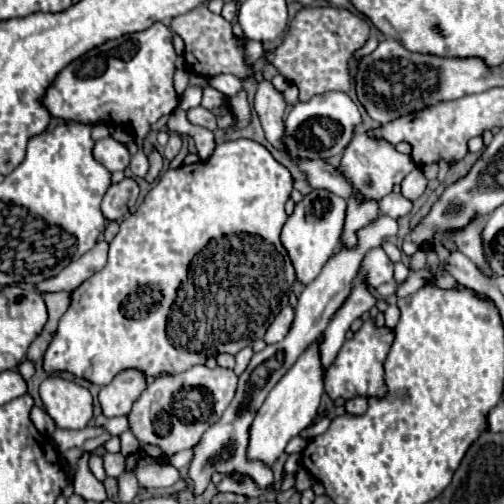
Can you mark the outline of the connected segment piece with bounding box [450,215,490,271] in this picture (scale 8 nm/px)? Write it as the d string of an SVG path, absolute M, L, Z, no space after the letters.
M474 215L472 223L468 223L468 227L460 229L460 231L452 231L450 239L456 243L458 251L464 253L470 261L474 261L482 271L490 271L488 261L484 259L484 251L482 251L482 243L480 243L480 235L486 223L486 215Z

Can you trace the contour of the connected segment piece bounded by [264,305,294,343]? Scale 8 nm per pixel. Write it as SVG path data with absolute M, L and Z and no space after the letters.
M286 305L278 315L276 319L272 321L272 325L268 327L266 335L264 335L264 341L266 343L278 343L286 337L286 333L290 331L292 327L292 321L294 321L294 309L290 305Z

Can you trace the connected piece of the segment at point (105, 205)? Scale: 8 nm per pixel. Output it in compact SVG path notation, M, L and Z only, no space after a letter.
M124 179L122 183L112 185L106 191L102 205L100 205L104 219L122 221L130 213L130 207L136 205L138 193L140 193L140 189L138 189L138 183L134 179Z

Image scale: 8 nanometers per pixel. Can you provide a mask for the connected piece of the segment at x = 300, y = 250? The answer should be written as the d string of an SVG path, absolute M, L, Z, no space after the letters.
M316 189L308 193L294 209L294 213L288 217L284 229L282 229L282 245L286 247L298 281L310 283L316 279L316 275L322 271L324 263L334 255L334 251L340 247L340 235L344 231L344 217L346 217L346 201L330 191Z

